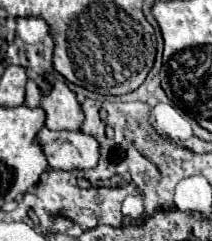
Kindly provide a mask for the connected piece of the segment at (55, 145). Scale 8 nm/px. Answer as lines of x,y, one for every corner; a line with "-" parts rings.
49,130
39,132
39,142
47,162
55,170
85,170
99,162
99,142
81,130

